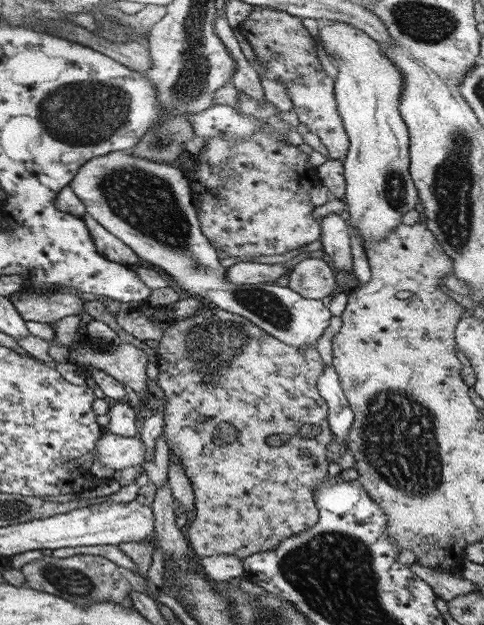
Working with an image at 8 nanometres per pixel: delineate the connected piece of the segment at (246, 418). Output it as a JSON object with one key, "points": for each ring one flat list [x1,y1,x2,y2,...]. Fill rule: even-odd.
{"points":[[220,308,208,309,202,313,194,316,183,318,176,321,174,325,170,325,166,330,162,331,160,340,154,343,156,347,156,368,158,375,156,381,158,387,164,392,165,405,163,406,163,433,162,437,168,446,170,456,176,456,177,462,183,467,185,476,190,482,193,491,193,510,195,513,195,520,190,523,184,535,188,535,188,543,192,547,198,557,213,556,214,554,234,554,237,558,243,560,246,556,253,553,260,553,261,551,270,551,274,549,280,540,299,534,301,531,312,527,312,524,317,520,317,509,315,506,314,491,315,487,326,477,327,460,325,459,325,447,328,446,332,439,331,431,327,424,327,405,322,399,322,396,316,391,316,378,320,377,320,372,324,370,324,364,318,356,315,346,306,346,304,349,294,348,290,345,284,344,279,340,274,339,270,335,260,330,248,320,240,315,233,315,228,311,223,311],[222,423,232,425,232,433,228,431,230,439,226,445,218,445,214,441,214,431,216,427],[316,429,316,435,308,437,306,431],[268,435,286,435,286,443,278,445,278,447,270,447,266,443],[305,449,308,451,308,457,301,457,299,450]]}

